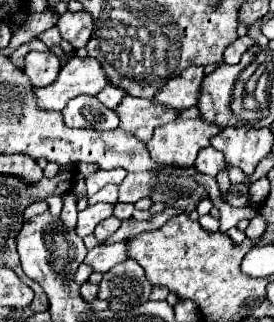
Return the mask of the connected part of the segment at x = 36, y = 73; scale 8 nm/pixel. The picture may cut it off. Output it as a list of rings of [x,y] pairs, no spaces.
[[[30,52],[24,60],[24,70],[36,88],[50,86],[60,74],[60,60],[54,52]]]

